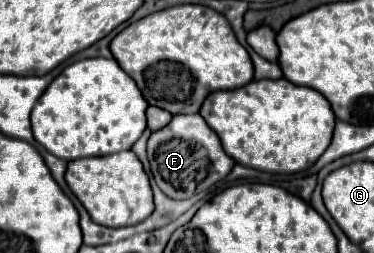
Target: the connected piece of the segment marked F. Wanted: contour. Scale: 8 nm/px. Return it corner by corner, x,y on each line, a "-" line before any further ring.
175,115
167,127
151,133
147,143
147,157
155,183
167,197
173,199
189,199
209,189
235,165
235,161
225,155
219,137
209,129
201,115

